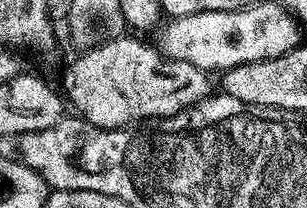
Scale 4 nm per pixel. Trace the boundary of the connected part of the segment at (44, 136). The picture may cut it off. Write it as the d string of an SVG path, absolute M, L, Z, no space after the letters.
M65 118L60 124L47 130L28 132L16 137L16 155L21 163L35 169L50 189L59 192L98 192L100 188L109 188L109 184L101 180L101 164L85 164L86 121L80 118L72 119Z

